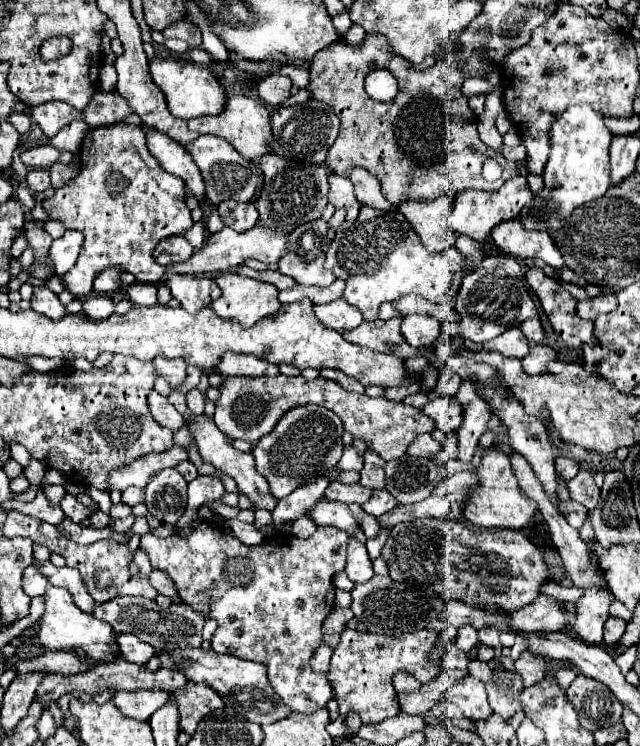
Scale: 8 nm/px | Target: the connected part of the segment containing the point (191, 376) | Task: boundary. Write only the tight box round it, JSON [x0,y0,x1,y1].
[175,366,202,394]

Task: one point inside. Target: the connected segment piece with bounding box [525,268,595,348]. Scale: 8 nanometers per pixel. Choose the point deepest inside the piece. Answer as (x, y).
(561, 308)

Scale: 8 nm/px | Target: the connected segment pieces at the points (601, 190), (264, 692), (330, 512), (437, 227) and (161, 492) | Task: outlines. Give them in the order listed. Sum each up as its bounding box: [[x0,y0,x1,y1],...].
[[519,106,611,230],[159,648,293,724],[307,500,359,536],[397,194,457,252],[145,468,187,524]]

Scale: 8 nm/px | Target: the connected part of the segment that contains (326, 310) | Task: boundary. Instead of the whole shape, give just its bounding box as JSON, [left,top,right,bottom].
[313,298,363,334]

